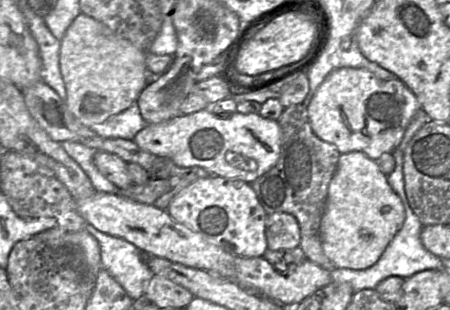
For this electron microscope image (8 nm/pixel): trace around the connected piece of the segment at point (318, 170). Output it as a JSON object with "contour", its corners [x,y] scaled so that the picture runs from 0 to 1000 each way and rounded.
{"contour":[[[673,335],[647,339],[631,348],[616,394],[624,423],[624,487],[618,523],[596,555],[560,587],[558,600],[593,694],[640,687],[660,706],[669,755],[667,797],[678,816],[680,832],[731,874],[740,871],[744,865],[742,855],[718,810],[711,765],[711,726],[727,642],[731,590],[747,552],[758,497],[742,468],[713,452],[698,432],[684,381],[682,345]]]}

